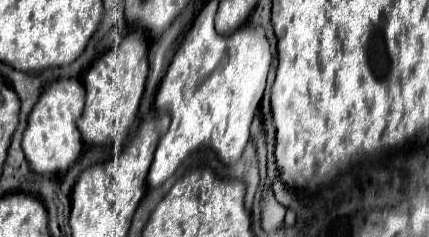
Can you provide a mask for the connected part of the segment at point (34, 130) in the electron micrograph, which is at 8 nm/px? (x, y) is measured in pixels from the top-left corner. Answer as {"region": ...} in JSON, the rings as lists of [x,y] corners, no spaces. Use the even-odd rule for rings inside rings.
{"region":[[[59,79],[45,87],[35,103],[27,129],[23,133],[23,151],[35,173],[63,173],[67,171],[82,152],[84,143],[77,129],[77,119],[83,113],[85,87],[77,79]]]}

